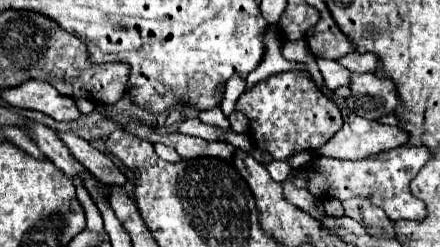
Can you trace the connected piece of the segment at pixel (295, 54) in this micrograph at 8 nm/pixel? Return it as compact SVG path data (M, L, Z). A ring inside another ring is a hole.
M304 39L286 42L287 44L281 46L282 55L286 60L302 62L306 64L308 71L319 89L324 94L328 94L330 90L326 87L323 77L319 71L316 59L311 53L306 41Z

